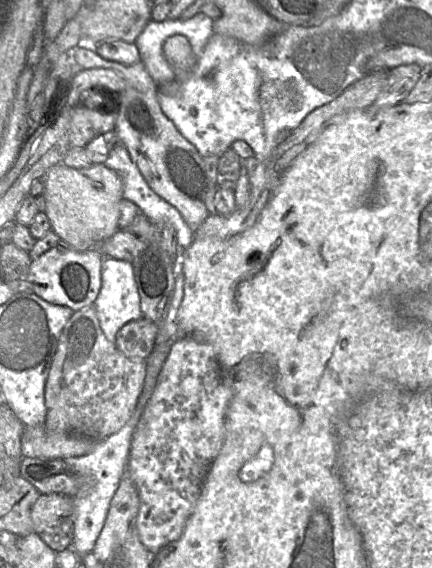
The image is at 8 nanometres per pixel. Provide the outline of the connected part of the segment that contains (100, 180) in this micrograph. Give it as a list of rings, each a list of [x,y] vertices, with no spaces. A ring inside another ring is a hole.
[[[58,163],[41,178],[45,186],[45,213],[52,230],[67,246],[79,251],[94,249],[119,230],[123,182],[114,171],[104,165],[74,169]]]

